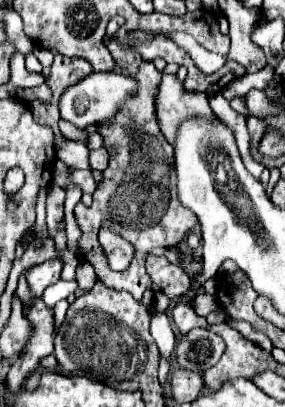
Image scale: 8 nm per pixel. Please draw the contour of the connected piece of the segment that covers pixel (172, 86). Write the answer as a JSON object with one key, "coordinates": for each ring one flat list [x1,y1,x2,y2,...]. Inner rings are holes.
{"coordinates":[[162,74,162,84,156,98,156,112,158,112,160,130,170,144,176,142,176,128,180,128,180,122,196,114,212,118,212,122,220,122,220,118,210,108,206,94,186,92,182,82,178,82,176,76,168,74]]}

